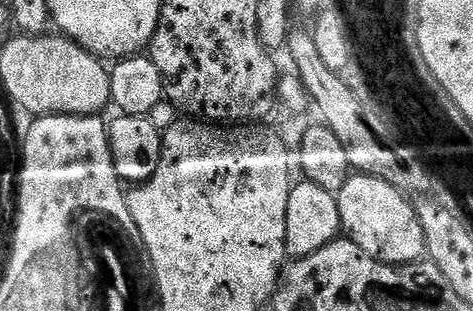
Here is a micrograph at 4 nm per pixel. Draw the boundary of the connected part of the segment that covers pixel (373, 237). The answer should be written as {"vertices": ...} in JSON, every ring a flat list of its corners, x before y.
{"vertices":[[352,175,347,178,345,187,341,187,337,200,342,232,357,243,365,255,387,265,409,265,424,256,427,240,416,206,410,205,407,202,410,200,397,187,376,177]]}

